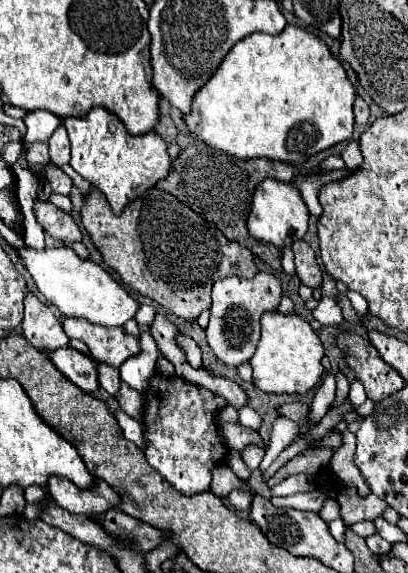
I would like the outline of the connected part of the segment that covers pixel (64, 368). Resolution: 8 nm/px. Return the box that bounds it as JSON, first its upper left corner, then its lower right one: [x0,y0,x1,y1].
[45,347,99,393]

